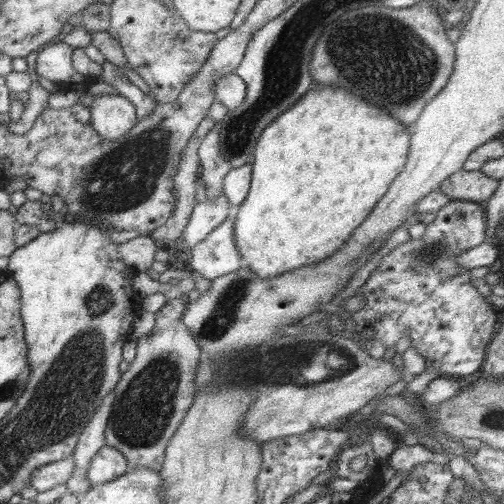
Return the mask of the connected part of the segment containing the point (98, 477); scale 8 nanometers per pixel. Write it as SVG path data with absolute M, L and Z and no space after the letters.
M104 445L91 459L86 475L91 485L98 485L109 482L116 476L121 476L127 470L127 466L128 464L121 452Z

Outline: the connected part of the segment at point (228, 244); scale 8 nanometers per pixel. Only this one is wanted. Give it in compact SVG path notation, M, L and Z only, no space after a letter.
M233 215L229 216L186 252L184 266L210 281L243 266L233 242L234 220Z

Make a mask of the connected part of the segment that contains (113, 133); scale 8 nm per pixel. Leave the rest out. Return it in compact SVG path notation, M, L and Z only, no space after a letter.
M94 95L90 110L93 130L105 142L121 138L136 121L135 107L121 95Z

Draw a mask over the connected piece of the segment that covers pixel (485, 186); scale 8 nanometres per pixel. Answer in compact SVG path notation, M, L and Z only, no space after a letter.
M457 170L445 178L439 185L439 190L449 200L470 201L483 204L498 188L498 181L488 178L479 171L468 172Z

